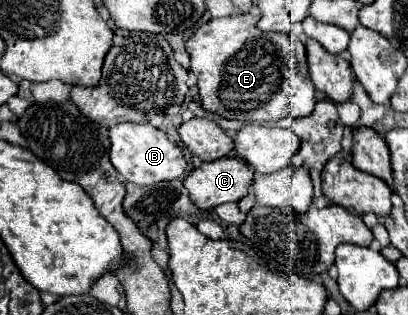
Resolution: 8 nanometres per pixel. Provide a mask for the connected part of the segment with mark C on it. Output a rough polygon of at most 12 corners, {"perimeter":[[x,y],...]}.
{"perimeter":[[225,156],[185,178],[201,210],[249,194],[253,168]]}

